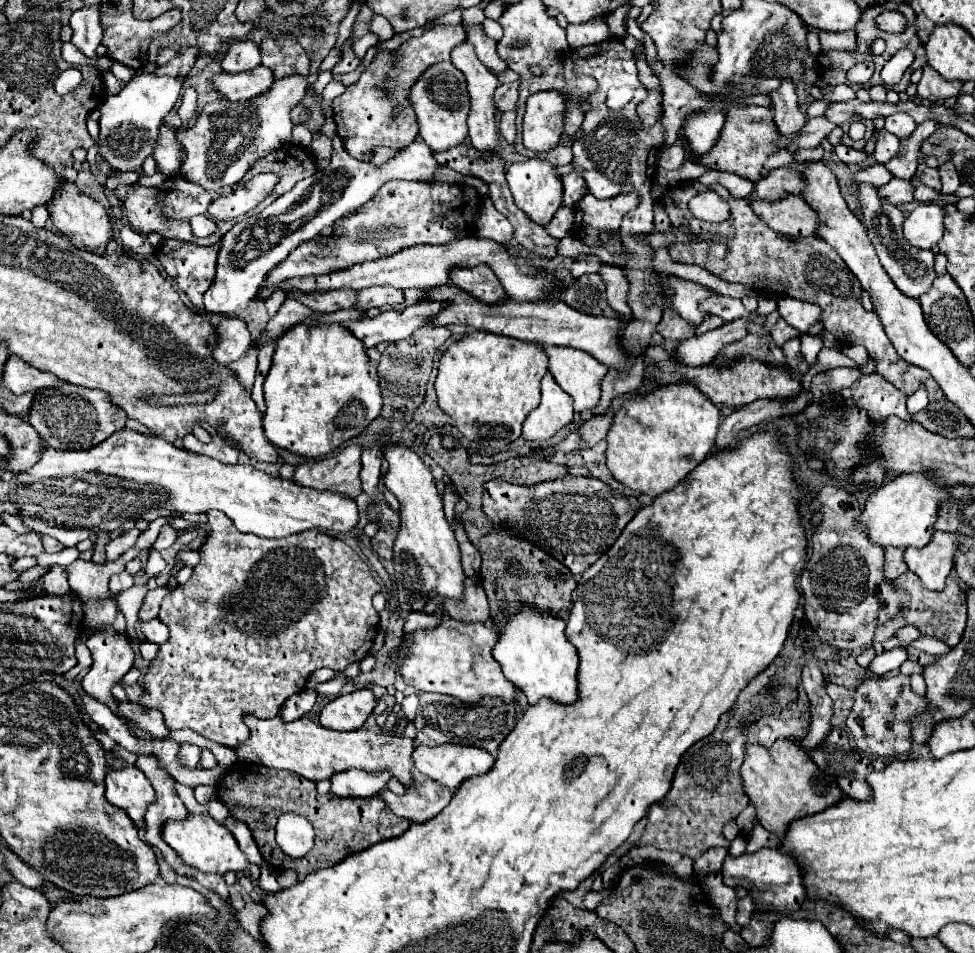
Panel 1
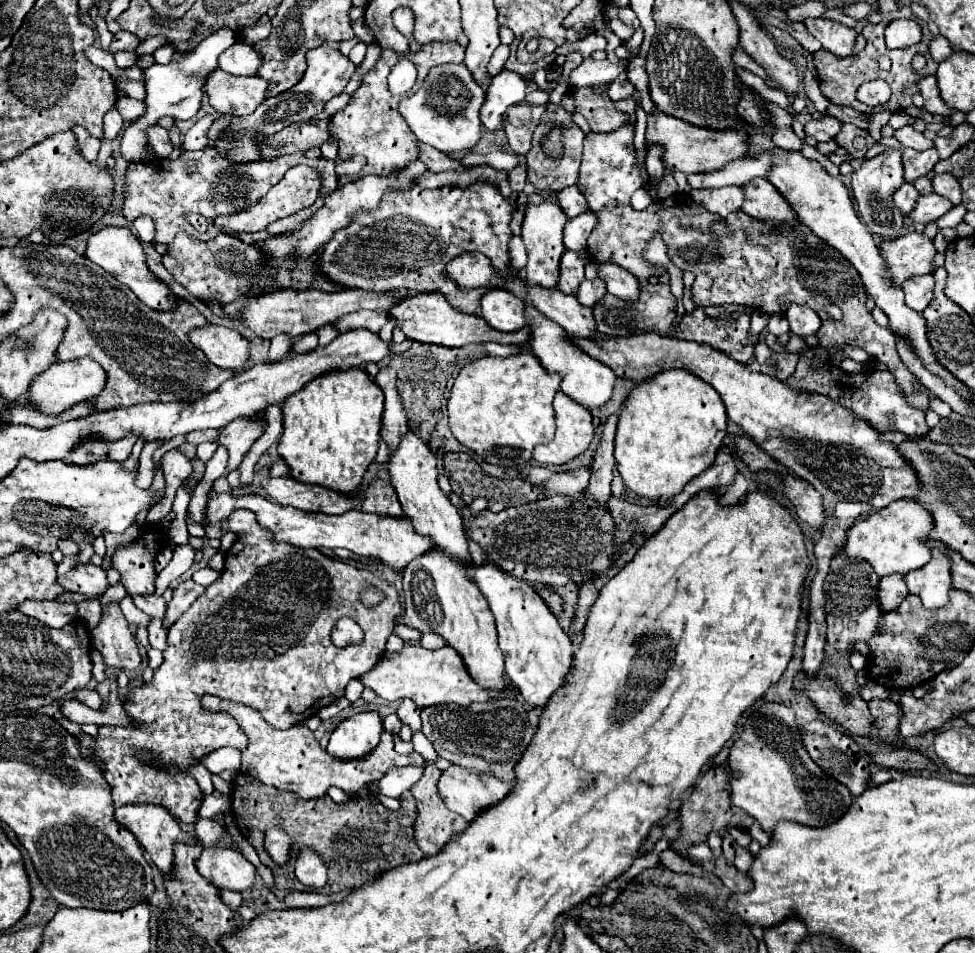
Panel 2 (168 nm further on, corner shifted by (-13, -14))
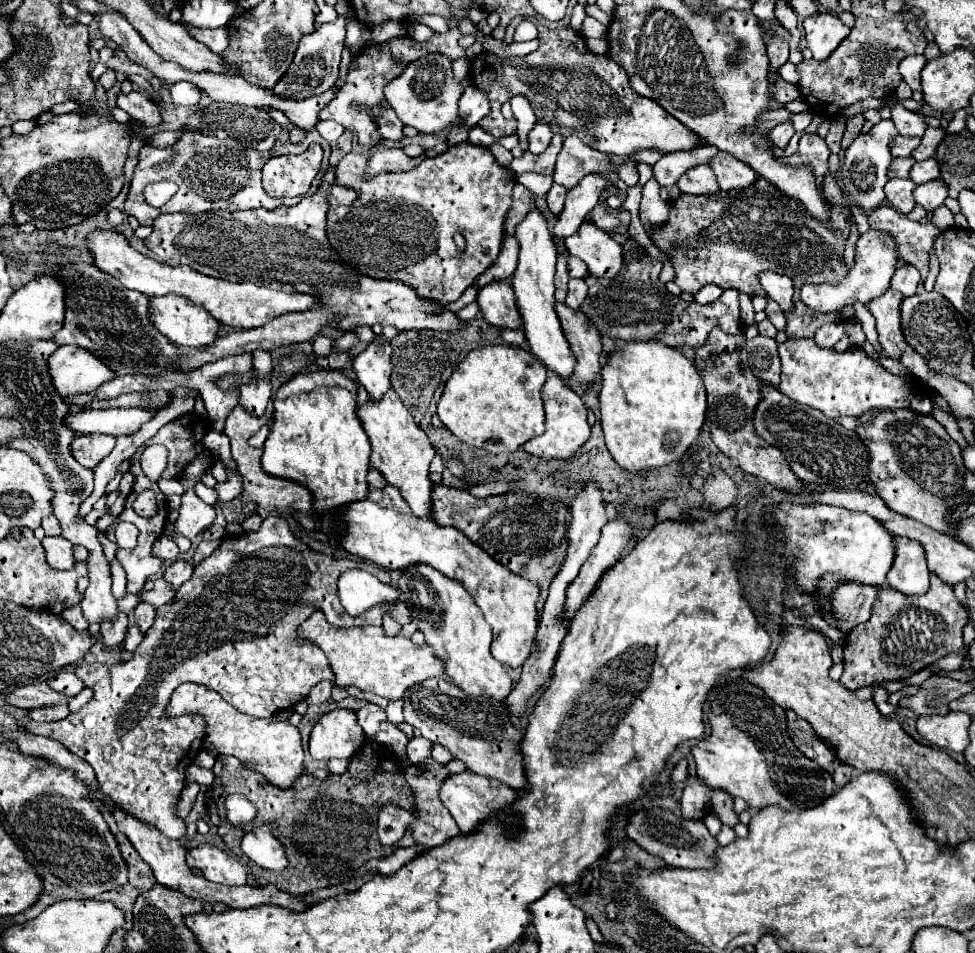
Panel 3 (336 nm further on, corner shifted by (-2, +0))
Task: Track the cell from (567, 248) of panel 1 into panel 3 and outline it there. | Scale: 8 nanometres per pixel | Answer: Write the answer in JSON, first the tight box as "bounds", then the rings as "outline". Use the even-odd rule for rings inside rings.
{"bounds":[568,256,587,278],"outline":[[[573,256],[568,259],[568,272],[570,278],[582,278],[587,274],[586,264]]]}

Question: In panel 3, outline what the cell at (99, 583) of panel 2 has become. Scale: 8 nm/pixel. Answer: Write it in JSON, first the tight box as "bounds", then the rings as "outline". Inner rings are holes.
{"bounds":[41,536,75,570],"outline":[[[45,536],[41,544],[45,548],[47,564],[55,570],[69,570],[75,566],[73,544],[69,540],[63,540],[63,536]]]}

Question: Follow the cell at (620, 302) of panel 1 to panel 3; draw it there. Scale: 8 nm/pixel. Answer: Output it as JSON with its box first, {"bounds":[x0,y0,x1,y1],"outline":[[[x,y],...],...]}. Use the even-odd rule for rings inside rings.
{"bounds":[565,220,623,278],"outline":[[[585,220],[573,236],[565,238],[565,246],[571,256],[581,258],[589,274],[601,278],[615,278],[623,266],[623,248],[603,230]]]}

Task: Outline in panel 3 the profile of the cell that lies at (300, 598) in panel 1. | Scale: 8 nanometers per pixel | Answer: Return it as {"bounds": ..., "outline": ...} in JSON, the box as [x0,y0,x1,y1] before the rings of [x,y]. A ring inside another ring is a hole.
{"bounds":[23,514,411,838],"outline":[[[271,514],[263,520],[257,532],[243,532],[243,536],[235,538],[227,536],[209,558],[195,566],[193,576],[177,590],[175,600],[157,610],[155,624],[145,632],[145,638],[133,652],[131,660],[119,662],[115,666],[105,666],[97,662],[79,662],[75,666],[75,674],[81,678],[85,688],[93,690],[93,698],[79,712],[71,712],[67,718],[59,722],[25,720],[23,726],[31,734],[47,736],[61,742],[71,754],[89,762],[99,780],[99,790],[105,796],[109,796],[119,808],[143,820],[145,824],[159,828],[159,832],[163,832],[167,838],[183,838],[187,828],[185,822],[175,816],[175,806],[185,786],[185,770],[187,766],[191,766],[193,756],[203,746],[205,722],[201,716],[179,716],[175,720],[167,720],[165,706],[169,702],[169,694],[183,682],[199,682],[219,692],[219,696],[233,704],[239,712],[249,714],[253,718],[271,718],[275,712],[281,712],[305,700],[305,696],[317,682],[333,682],[333,672],[323,652],[315,644],[301,644],[297,640],[297,626],[303,624],[315,612],[313,604],[317,600],[317,590],[331,590],[331,624],[335,624],[337,628],[381,626],[381,616],[385,612],[397,614],[397,620],[401,624],[411,622],[411,612],[401,602],[383,604],[371,608],[363,616],[351,618],[339,604],[337,594],[339,576],[351,568],[367,570],[373,576],[377,576],[383,584],[391,584],[391,576],[387,570],[375,564],[367,564],[365,560],[355,562],[347,558],[335,558],[313,552],[307,546],[291,548],[291,532],[287,520]]]}

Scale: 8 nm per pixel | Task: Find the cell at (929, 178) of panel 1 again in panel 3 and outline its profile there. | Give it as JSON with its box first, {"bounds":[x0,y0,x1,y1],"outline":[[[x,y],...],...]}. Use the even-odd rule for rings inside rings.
{"bounds":[889,156,915,178],"outline":[[[911,156],[907,158],[893,158],[891,160],[891,168],[889,168],[889,178],[907,178],[911,166],[915,164],[915,160]]]}

